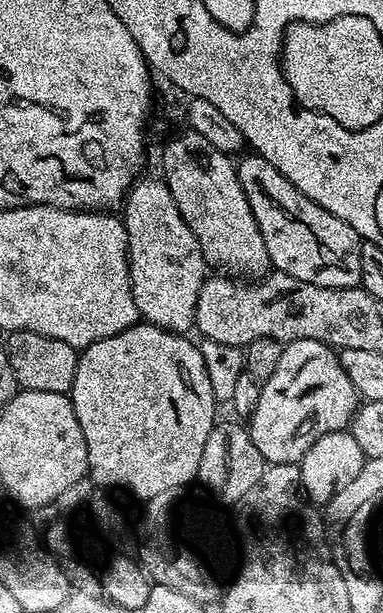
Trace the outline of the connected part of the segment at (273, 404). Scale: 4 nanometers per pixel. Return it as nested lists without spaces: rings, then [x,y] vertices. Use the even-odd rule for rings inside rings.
[[[292,340],[283,347],[280,362],[260,390],[260,402],[256,402],[256,410],[248,418],[248,431],[252,442],[256,442],[256,450],[260,450],[267,464],[298,464],[304,454],[316,442],[316,438],[324,438],[324,434],[332,434],[349,429],[354,413],[360,407],[360,397],[356,386],[338,360],[338,352],[324,342],[315,340]]]

